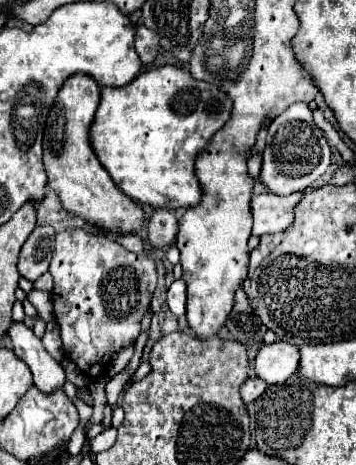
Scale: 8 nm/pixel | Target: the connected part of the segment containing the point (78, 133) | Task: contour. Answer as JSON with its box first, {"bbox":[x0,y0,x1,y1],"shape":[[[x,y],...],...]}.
{"bbox":[43,74,145,232],"shape":[[[71,74],[59,88],[59,94],[47,114],[47,128],[43,136],[47,184],[59,194],[61,204],[69,214],[87,218],[89,224],[97,224],[103,230],[131,232],[143,226],[145,212],[113,184],[109,172],[99,164],[89,144],[89,128],[93,114],[99,108],[99,98],[101,88],[89,74]]]}

